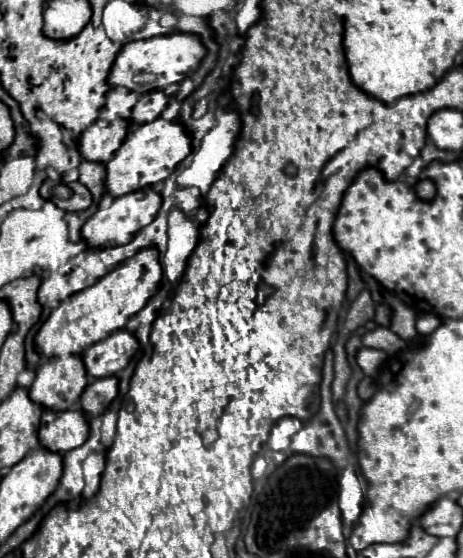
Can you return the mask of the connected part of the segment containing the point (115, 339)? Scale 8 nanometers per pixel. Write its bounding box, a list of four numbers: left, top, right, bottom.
[82,330,138,378]

